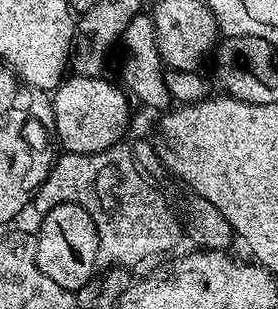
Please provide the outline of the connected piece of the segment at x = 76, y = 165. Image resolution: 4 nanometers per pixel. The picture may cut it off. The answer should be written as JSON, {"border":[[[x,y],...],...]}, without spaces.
{"border":[[[126,144],[109,146],[95,154],[63,153],[50,167],[48,176],[38,186],[32,199],[32,210],[38,216],[47,214],[60,204],[76,204],[92,216],[92,224],[96,224],[98,233],[98,266],[125,266],[134,268],[137,262],[150,258],[153,254],[166,254],[178,241],[184,238],[184,226],[176,215],[170,211],[166,198],[138,171],[138,162]]]}

